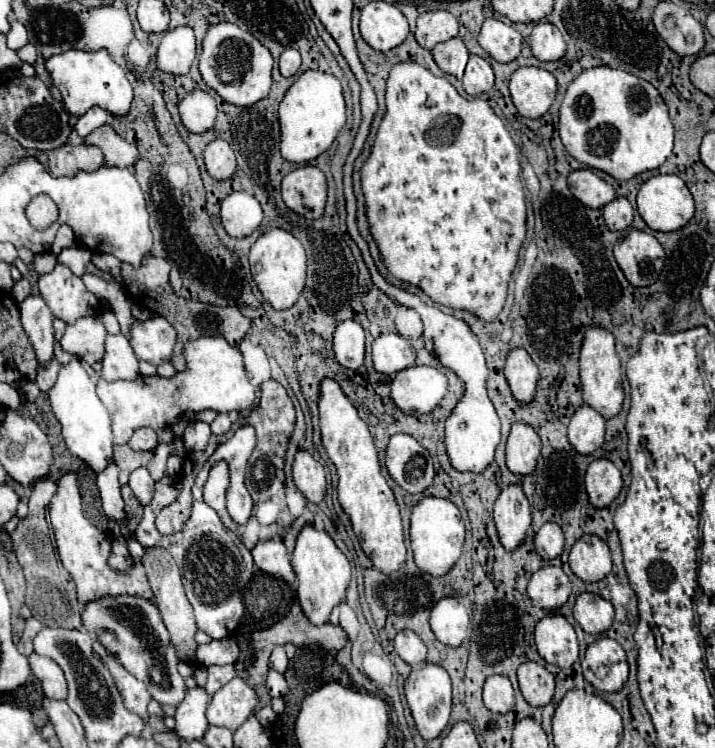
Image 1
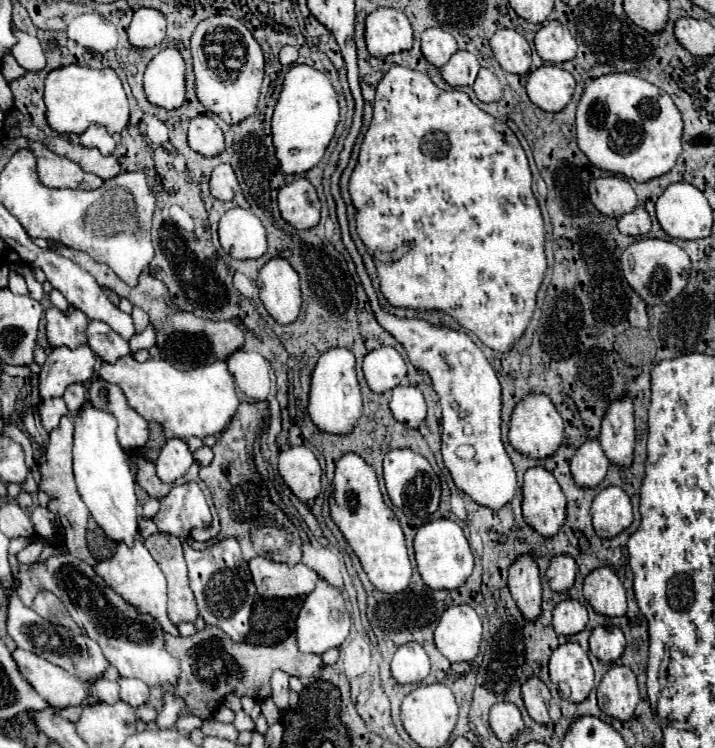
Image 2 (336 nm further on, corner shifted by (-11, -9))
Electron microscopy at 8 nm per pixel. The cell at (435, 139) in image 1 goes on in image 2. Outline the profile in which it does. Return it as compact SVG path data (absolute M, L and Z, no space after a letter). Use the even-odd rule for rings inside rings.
M400 65L390 67L388 75L384 75L384 79L380 79L376 87L374 117L362 139L358 165L352 171L348 191L352 197L352 205L356 207L356 233L366 245L366 251L374 257L378 279L380 279L380 291L392 307L408 307L418 311L442 311L454 317L464 329L476 333L486 347L502 353L514 347L514 343L524 335L532 319L532 313L536 307L536 293L540 289L540 283L546 271L546 255L544 255L544 221L540 215L540 207L532 195L532 175L530 175L528 159L514 131L506 123L482 111L462 91L456 91L456 89L442 91L424 73L412 71L408 67L400 67Z

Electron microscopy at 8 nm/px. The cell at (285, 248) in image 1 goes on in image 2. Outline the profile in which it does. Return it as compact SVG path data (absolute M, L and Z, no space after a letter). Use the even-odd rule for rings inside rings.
M280 257L272 259L260 269L258 279L262 283L260 301L272 319L276 323L292 323L300 313L302 297L298 275L290 263Z

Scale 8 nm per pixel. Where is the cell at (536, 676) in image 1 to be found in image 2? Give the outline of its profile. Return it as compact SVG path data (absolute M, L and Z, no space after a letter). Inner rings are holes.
M532 677L522 685L522 699L530 717L540 725L552 727L562 717L548 687L538 677Z

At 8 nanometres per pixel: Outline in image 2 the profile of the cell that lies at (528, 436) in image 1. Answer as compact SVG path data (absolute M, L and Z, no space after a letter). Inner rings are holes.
M532 467L524 475L524 521L542 537L552 539L566 519L566 497L554 475L542 467Z

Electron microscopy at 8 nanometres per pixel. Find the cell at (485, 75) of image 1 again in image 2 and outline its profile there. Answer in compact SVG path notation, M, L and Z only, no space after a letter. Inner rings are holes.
M480 69L476 81L474 81L474 93L482 103L492 103L492 101L500 101L503 95L503 90L500 87L498 77L488 71L488 69Z

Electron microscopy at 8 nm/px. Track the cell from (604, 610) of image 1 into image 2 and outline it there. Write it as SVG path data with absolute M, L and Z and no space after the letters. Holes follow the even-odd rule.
M596 627L590 635L590 653L602 663L618 661L624 647L624 633L618 627Z

